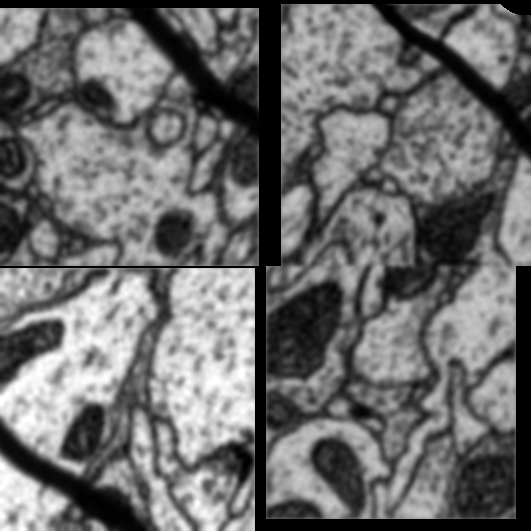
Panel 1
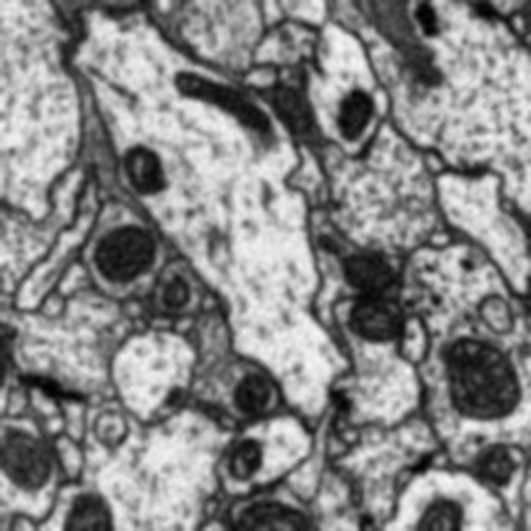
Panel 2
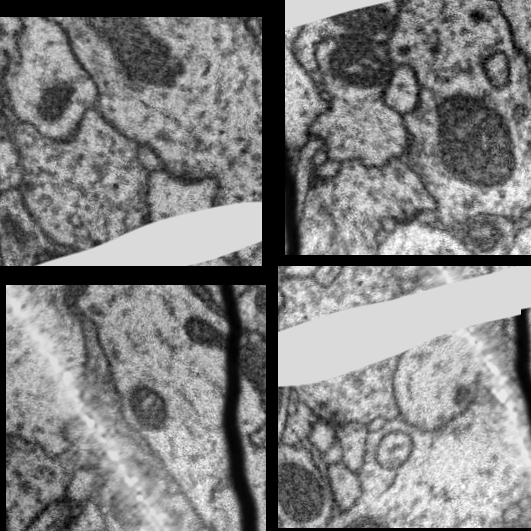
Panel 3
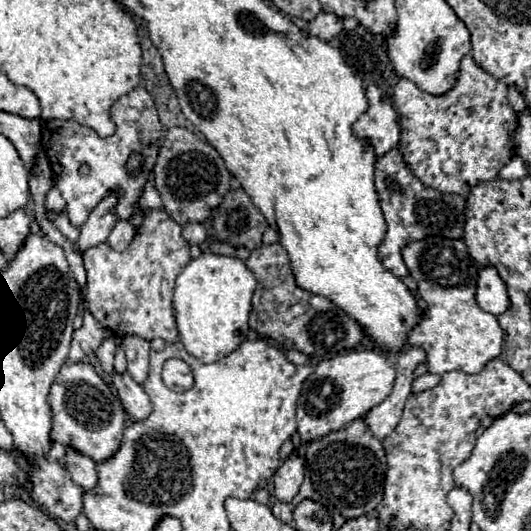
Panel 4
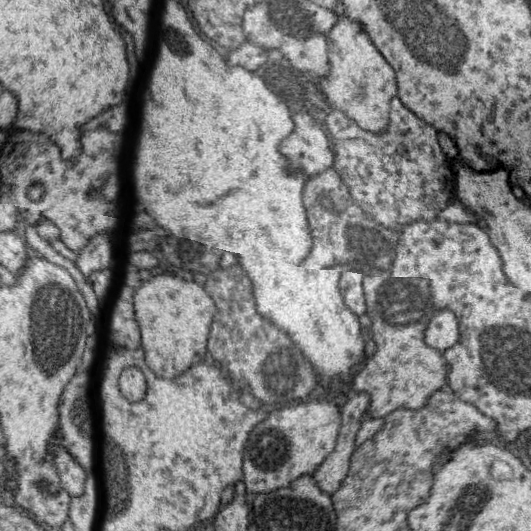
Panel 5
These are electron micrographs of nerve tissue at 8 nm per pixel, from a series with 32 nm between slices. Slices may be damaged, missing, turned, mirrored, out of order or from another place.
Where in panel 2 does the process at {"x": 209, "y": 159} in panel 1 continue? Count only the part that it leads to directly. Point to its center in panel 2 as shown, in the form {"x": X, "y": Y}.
{"x": 70, "y": 454}

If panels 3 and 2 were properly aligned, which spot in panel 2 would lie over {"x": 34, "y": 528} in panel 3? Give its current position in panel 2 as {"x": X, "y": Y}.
{"x": 25, "y": 287}

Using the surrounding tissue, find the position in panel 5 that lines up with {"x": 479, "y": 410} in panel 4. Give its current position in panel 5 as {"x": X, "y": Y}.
{"x": 431, "y": 445}

